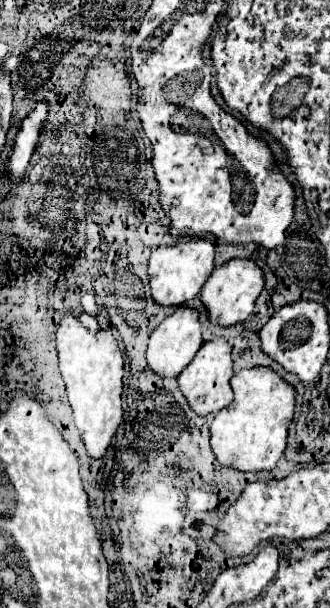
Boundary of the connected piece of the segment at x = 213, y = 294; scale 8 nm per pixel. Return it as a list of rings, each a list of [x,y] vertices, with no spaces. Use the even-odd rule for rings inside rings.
[[[230,260],[220,268],[214,268],[210,278],[200,290],[200,300],[208,312],[208,320],[218,326],[234,326],[238,322],[244,322],[252,310],[254,302],[260,296],[264,288],[264,276],[262,270],[250,262],[250,260]]]

